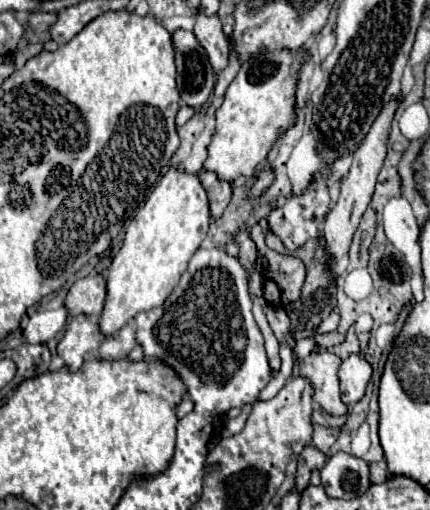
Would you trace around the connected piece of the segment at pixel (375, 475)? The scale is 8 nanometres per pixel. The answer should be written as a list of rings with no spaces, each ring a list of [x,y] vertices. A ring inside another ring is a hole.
[[[370,464],[370,480],[372,484],[380,484],[390,478],[390,472],[386,470],[384,464]]]

